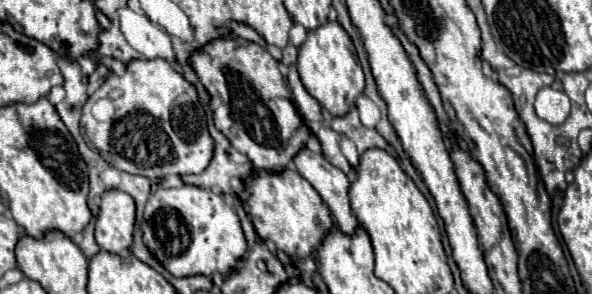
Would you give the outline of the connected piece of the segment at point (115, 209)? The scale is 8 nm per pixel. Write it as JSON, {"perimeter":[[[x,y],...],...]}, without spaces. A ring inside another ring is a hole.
{"perimeter":[[[120,190],[102,194],[100,214],[96,218],[96,242],[110,254],[120,254],[132,248],[136,224],[136,204]]]}

